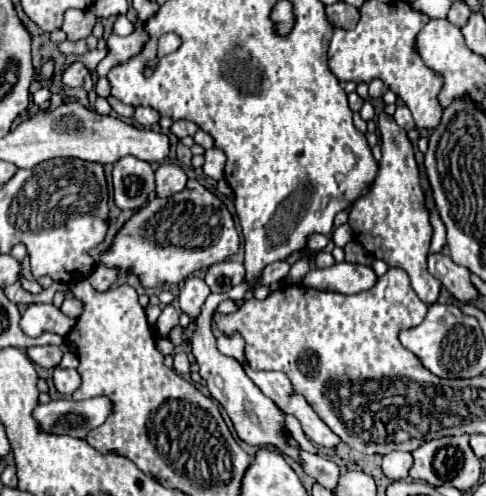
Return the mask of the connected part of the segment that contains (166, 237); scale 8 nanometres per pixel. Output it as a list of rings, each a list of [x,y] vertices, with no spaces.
[[[190,179],[182,193],[176,193],[174,197],[168,199],[152,197],[146,207],[136,211],[116,235],[114,245],[102,255],[102,263],[106,267],[124,269],[138,275],[144,287],[158,287],[164,283],[178,285],[194,271],[208,269],[218,261],[226,261],[230,255],[238,253],[238,247],[240,247],[240,237],[236,233],[232,215],[226,209],[226,205],[216,195],[212,195],[206,187],[202,187],[196,179]]]

